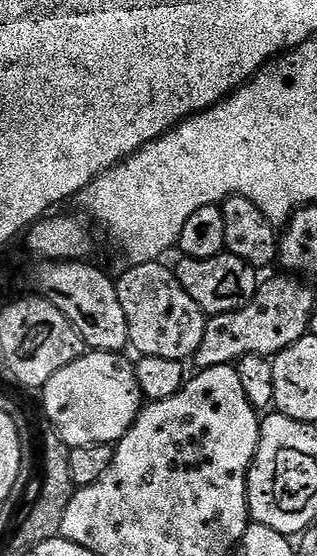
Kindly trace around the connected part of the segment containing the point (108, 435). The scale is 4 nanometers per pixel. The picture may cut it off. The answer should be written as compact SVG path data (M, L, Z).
M86 351L75 362L63 366L45 383L40 393L48 423L69 448L92 444L116 445L124 438L143 407L141 387L134 361L119 352Z

